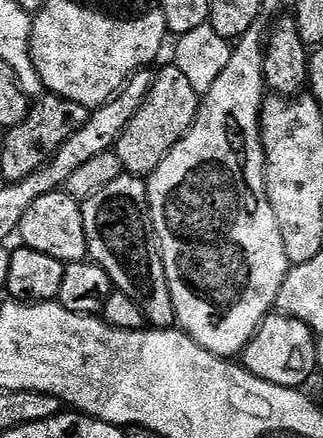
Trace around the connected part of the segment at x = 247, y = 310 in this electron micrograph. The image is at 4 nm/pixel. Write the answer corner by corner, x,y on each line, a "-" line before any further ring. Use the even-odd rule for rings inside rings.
257,24
241,36
232,46
232,55
222,74
215,80
208,94
200,99
200,110
196,114
194,124
174,148
170,148
170,156
158,164
158,168
149,174
148,211
152,213
152,230
156,234
156,244
162,256
162,264
166,268
166,280
170,284
170,296
174,300
174,312
179,329
192,337
202,348
219,358
235,359
243,355
248,341
256,334
256,330
269,314
273,313
278,296
278,288
282,288
284,278
288,275
290,263
286,256
286,248
282,244
282,232
278,228
278,220
274,220
274,208
270,208
270,200
264,183
264,145
260,139
260,108
264,105
266,87
264,85
264,47
266,30

